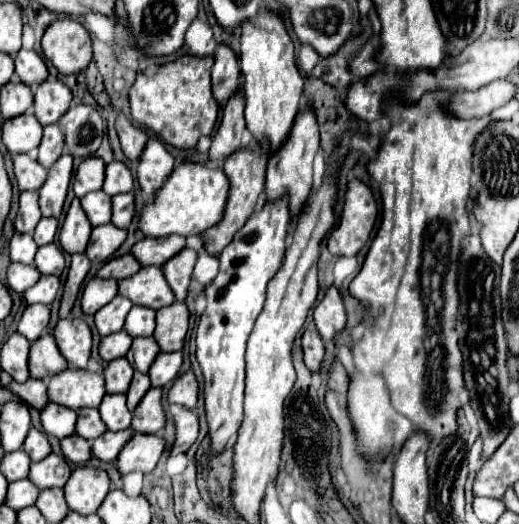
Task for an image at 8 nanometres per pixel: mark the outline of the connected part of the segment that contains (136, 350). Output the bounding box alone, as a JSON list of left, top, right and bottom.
[127,337,159,373]

